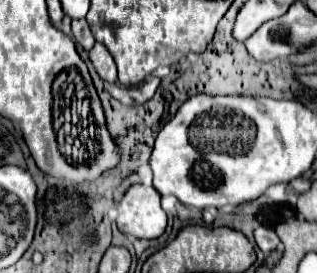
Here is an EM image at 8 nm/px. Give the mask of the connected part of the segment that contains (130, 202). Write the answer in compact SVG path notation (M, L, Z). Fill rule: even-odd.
M133 185L117 205L117 227L137 239L157 239L167 227L167 215L159 205L155 187Z

